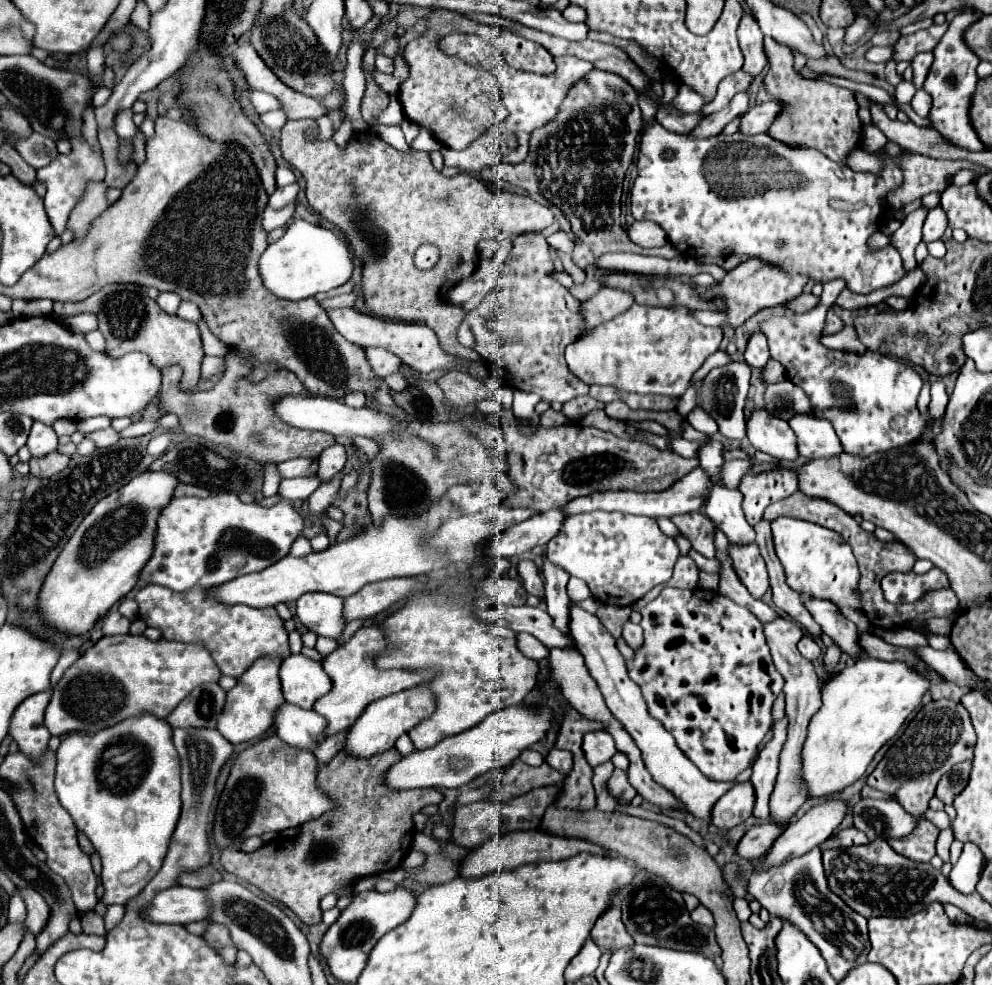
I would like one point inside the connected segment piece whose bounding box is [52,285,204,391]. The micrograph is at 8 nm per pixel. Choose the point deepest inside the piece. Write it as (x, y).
(128, 318)

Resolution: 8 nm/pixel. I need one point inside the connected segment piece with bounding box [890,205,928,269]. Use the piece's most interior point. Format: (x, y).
(909, 235)

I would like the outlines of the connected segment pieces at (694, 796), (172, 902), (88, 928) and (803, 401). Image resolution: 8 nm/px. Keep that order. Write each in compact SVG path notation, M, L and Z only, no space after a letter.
M570 601L570 603L572 603L572 611L570 611L572 619L568 623L570 635L576 639L578 649L582 653L582 657L586 659L588 671L590 671L592 679L596 679L600 693L606 699L606 707L612 711L612 715L616 715L616 719L632 735L638 749L642 751L642 759L644 759L644 765L648 767L648 773L652 775L652 779L656 779L656 783L660 783L668 791L672 791L672 795L676 795L676 799L680 799L680 803L684 803L684 809L690 815L694 815L696 819L702 819L702 821L710 821L712 807L734 783L712 783L708 777L704 777L704 773L698 771L698 767L690 759L684 757L684 753L678 749L674 737L664 729L664 725L660 721L656 721L648 713L640 687L628 677L626 661L622 661L622 655L616 649L614 637L606 631L606 627L600 623L600 619L596 615L584 611L576 601Z
M170 887L154 895L142 909L142 917L152 923L192 923L208 917L208 901L204 889Z
M92 911L92 913L88 913L86 917L82 917L80 921L82 921L82 929L84 929L84 933L100 935L100 937L104 937L104 935L106 935L104 921L102 921L102 917L100 917L100 915L96 915L94 911Z
M782 379L778 383L766 385L764 409L772 411L772 415L780 415L780 419L786 421L792 419L792 415L808 415L810 403L800 387L796 387L790 379Z

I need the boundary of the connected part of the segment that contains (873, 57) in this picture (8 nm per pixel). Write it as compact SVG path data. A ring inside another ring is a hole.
M872 47L866 51L866 59L872 63L884 63L884 59L890 59L892 47Z

